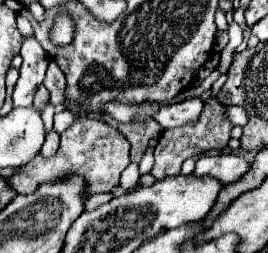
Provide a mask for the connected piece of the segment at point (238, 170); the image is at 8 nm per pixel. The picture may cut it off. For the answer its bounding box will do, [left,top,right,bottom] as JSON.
[193,153,249,185]

